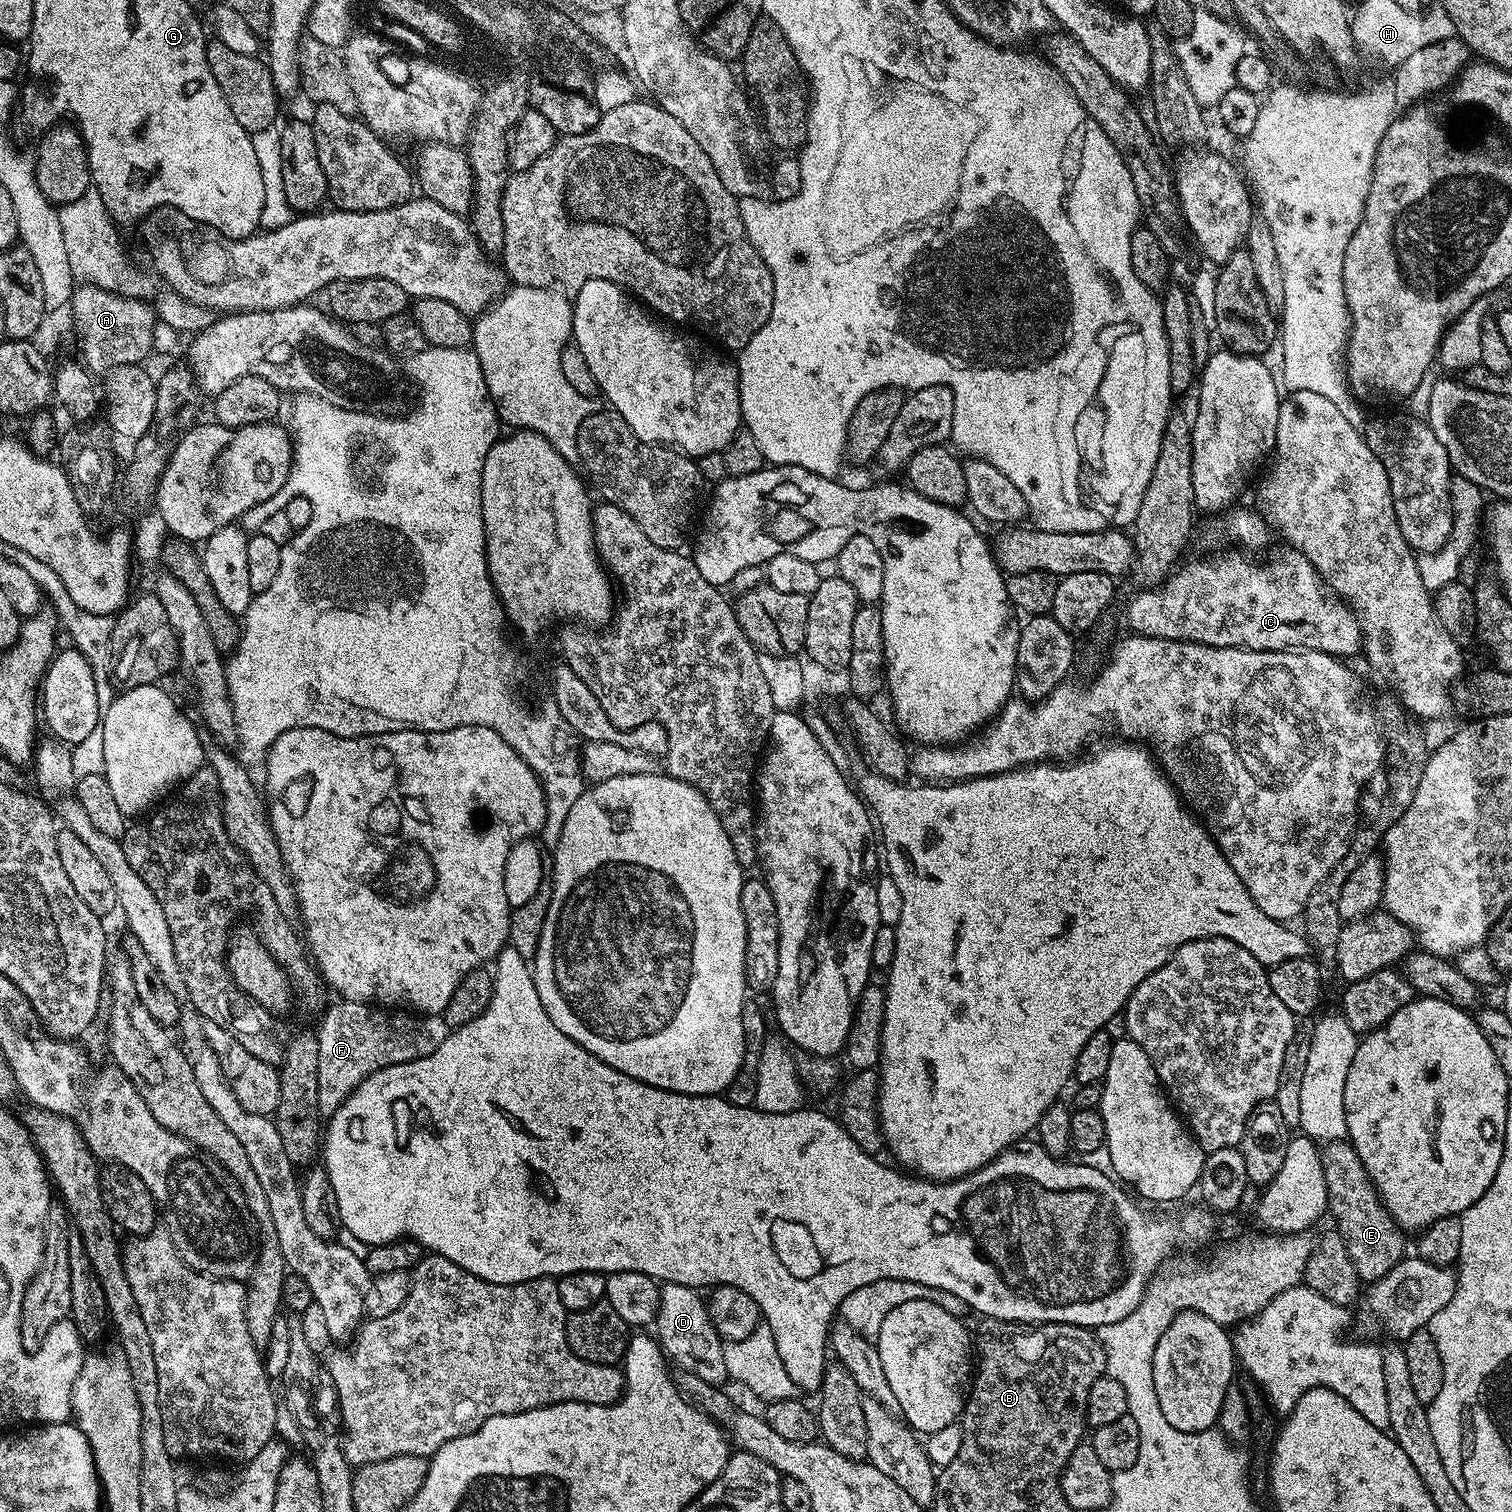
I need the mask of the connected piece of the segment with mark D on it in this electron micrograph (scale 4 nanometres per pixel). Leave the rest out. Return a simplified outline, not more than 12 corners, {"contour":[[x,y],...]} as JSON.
{"contour":[[665,1283],[654,1336],[677,1369],[723,1385],[720,1339],[697,1289]]}

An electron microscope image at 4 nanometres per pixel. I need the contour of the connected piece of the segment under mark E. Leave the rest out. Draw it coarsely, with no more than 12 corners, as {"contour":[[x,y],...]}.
{"contour":[[1351,1143],[1320,1148],[1328,1212],[1361,1281],[1405,1259]]}

